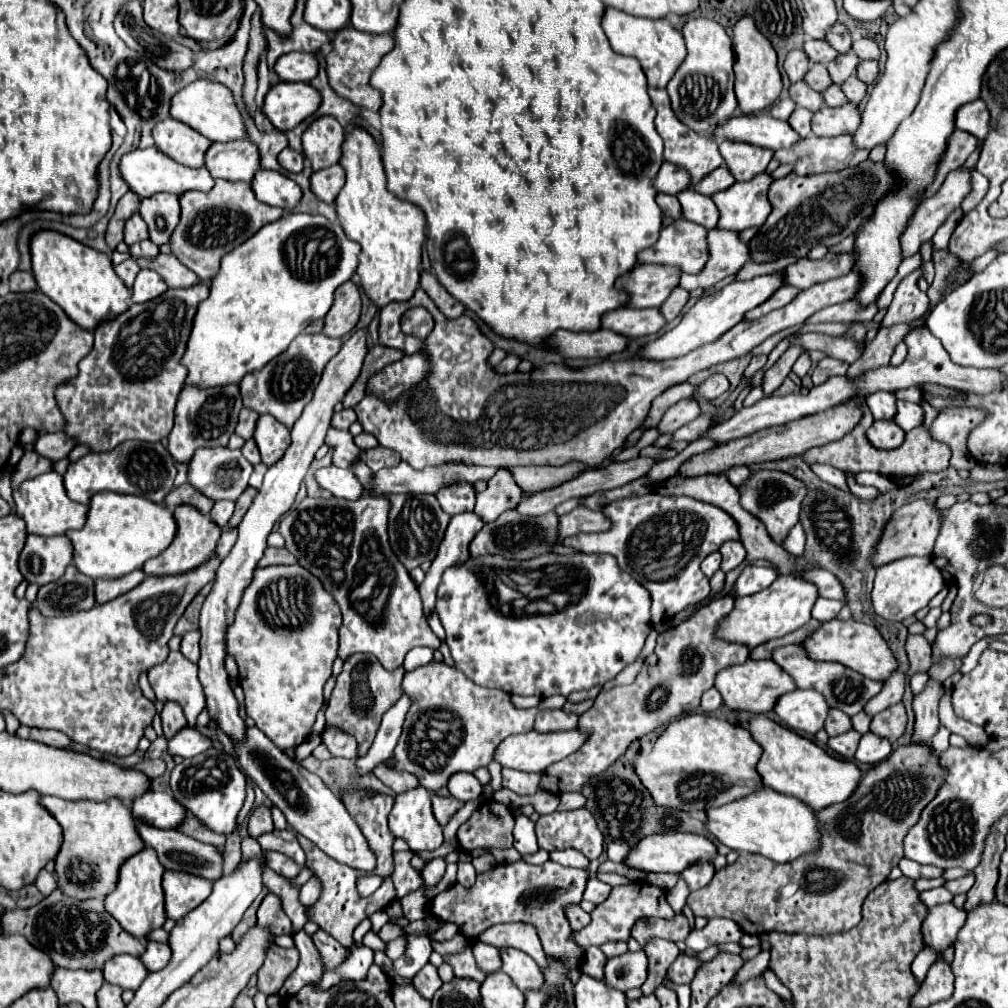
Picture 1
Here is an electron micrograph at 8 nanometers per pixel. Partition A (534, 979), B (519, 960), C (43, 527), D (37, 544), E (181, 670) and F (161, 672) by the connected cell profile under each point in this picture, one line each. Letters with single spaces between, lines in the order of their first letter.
A B
C
D
E F

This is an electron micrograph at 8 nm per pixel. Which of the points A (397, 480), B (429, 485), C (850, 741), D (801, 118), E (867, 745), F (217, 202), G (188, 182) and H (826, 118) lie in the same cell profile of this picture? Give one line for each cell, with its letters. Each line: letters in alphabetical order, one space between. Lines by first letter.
A B
C
D
E
F
G
H

